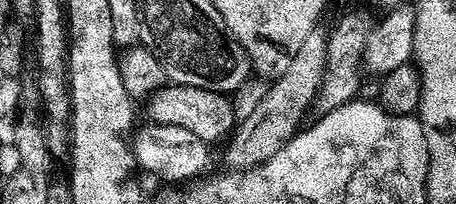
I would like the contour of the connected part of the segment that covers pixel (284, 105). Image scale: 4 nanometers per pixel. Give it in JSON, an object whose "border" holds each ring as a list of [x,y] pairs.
{"border":[[[318,25],[307,33],[306,40],[292,58],[287,72],[280,75],[269,86],[268,93],[257,108],[234,128],[228,147],[223,155],[224,167],[233,173],[249,170],[266,163],[293,139],[304,124],[304,117],[314,106],[325,80],[328,28]]]}

